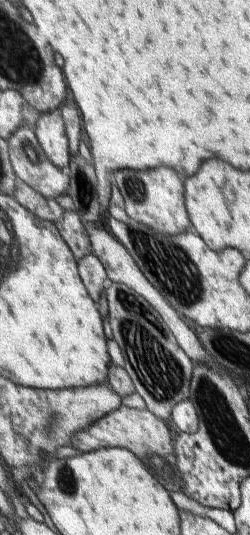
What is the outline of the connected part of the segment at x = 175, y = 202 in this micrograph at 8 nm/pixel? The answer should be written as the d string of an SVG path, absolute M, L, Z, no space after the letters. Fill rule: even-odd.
M166 166L146 171L121 169L115 171L113 176L115 185L124 198L126 213L133 222L171 236L193 229L186 209L184 178L173 169Z

